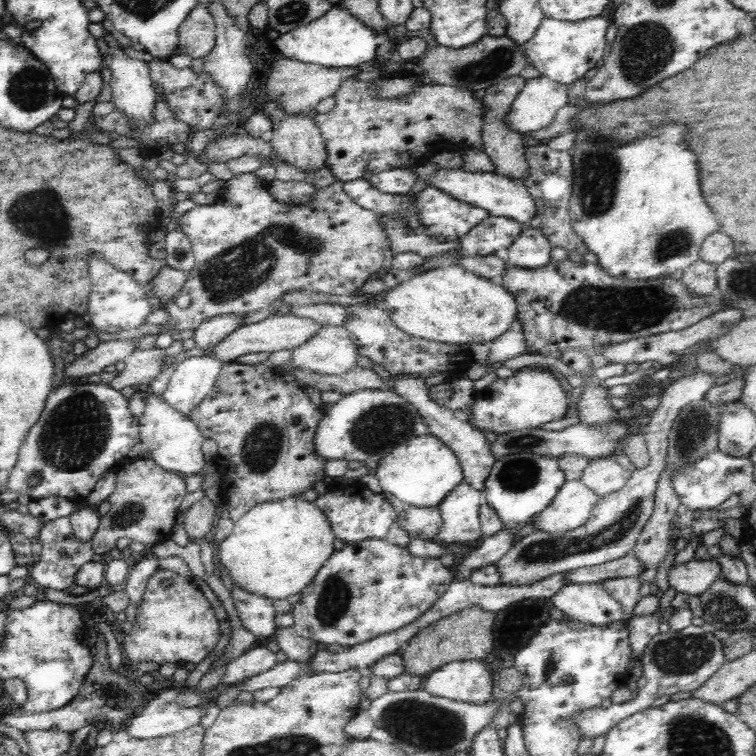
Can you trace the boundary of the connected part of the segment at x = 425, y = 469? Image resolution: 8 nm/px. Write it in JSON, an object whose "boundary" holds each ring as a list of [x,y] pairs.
{"boundary":[[[413,436],[398,444],[388,456],[380,457],[373,472],[382,487],[382,493],[396,502],[418,508],[436,507],[440,501],[463,480],[463,470],[455,453],[437,436]]]}

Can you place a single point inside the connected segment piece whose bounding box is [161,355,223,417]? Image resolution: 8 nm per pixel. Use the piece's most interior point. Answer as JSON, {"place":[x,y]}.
{"place":[192,380]}

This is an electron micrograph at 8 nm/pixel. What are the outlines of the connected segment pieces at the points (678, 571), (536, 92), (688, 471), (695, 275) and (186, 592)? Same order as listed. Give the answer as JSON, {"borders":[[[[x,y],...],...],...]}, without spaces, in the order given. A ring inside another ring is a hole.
{"borders":[[[[692,559],[677,564],[668,570],[668,582],[678,595],[701,595],[721,575],[720,563],[710,560]]],[[[546,76],[529,79],[513,100],[504,123],[522,138],[546,128],[555,114],[568,107],[568,86]]],[[[716,450],[706,454],[704,458],[696,460],[694,464],[688,464],[671,474],[672,488],[680,497],[681,503],[691,510],[706,510],[714,508],[724,502],[730,495],[740,494],[748,489],[755,481],[753,472],[755,465],[746,458],[728,456],[728,454]]],[[[698,257],[683,270],[682,282],[692,295],[712,295],[717,292],[717,264],[712,264]]],[[[158,568],[149,578],[142,602],[138,604],[135,619],[132,621],[133,627],[130,634],[124,636],[123,647],[130,658],[130,662],[152,662],[158,665],[166,663],[178,664],[186,663],[192,667],[202,662],[210,653],[218,639],[220,638],[220,622],[214,615],[214,608],[207,600],[205,594],[190,580],[175,571]],[[169,580],[169,587],[162,587],[162,582]]]]}

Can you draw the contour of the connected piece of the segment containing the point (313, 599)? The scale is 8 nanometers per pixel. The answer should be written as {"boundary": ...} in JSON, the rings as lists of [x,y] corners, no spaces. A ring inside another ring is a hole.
{"boundary":[[[366,539],[357,541],[352,544],[345,544],[342,549],[334,550],[328,557],[328,560],[320,567],[312,582],[299,592],[300,599],[293,606],[294,630],[296,634],[303,636],[305,639],[313,640],[313,642],[322,644],[340,644],[340,646],[351,647],[355,644],[370,640],[375,636],[392,632],[393,630],[402,628],[422,616],[447,590],[449,584],[453,582],[453,572],[437,558],[424,558],[416,556],[410,552],[408,546],[400,546],[380,539]]]}

